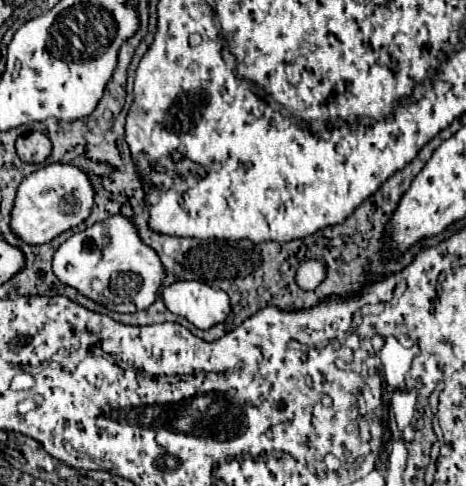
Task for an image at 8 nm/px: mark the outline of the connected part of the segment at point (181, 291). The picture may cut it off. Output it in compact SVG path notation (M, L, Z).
M174 282L162 290L166 308L192 322L200 330L220 324L230 314L230 298L226 292L200 282Z

